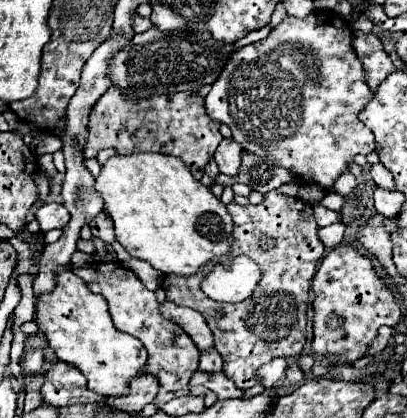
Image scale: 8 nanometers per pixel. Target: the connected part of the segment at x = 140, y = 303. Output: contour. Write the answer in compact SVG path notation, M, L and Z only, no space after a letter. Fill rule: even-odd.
M98 263L96 269L80 267L80 269L74 269L74 273L80 279L84 279L84 283L88 285L88 289L92 293L98 293L108 301L110 315L112 315L116 329L130 333L132 337L142 341L142 345L148 351L148 361L144 365L144 373L156 377L158 383L166 391L184 389L188 385L188 381L192 379L194 371L198 369L200 351L194 345L194 341L176 323L160 317L160 311L158 311L160 303L158 303L156 295L152 291L148 291L130 269L122 269L122 265Z

